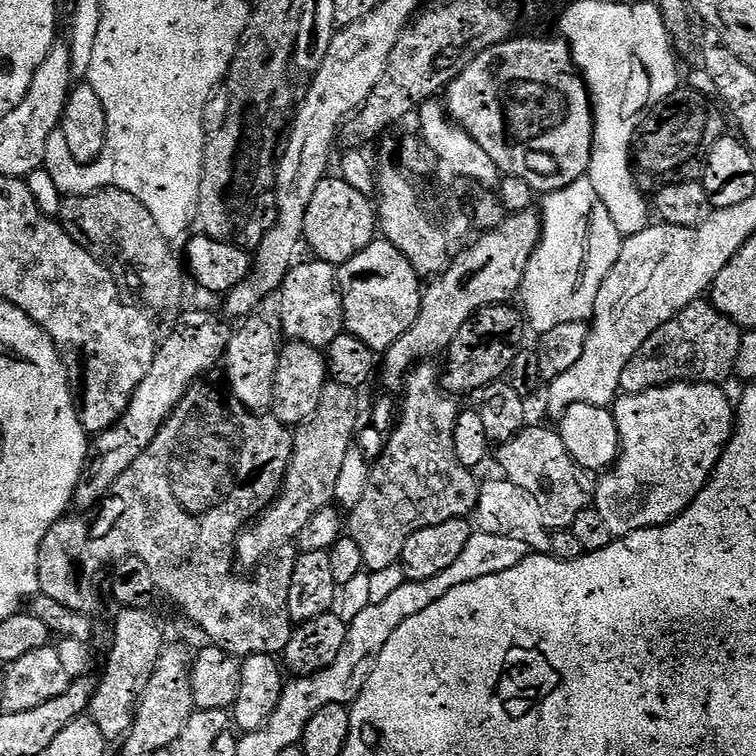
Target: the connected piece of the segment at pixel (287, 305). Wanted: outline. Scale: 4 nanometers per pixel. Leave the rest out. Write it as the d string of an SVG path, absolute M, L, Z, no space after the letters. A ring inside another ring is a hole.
M309 259L309 264L297 263L278 289L280 296L280 324L289 341L300 341L310 347L327 349L334 338L345 331L343 298L337 284L337 265L324 260Z

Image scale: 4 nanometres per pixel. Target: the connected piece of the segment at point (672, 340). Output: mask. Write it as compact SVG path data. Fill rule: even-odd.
M704 298L696 300L638 346L638 354L634 354L622 370L620 392L638 394L664 384L681 382L723 385L723 380L736 371L741 335L742 328L720 313L711 302Z

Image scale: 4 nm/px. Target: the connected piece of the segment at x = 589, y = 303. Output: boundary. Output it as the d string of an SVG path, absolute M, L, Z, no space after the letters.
M588 179L570 182L562 190L547 193L543 200L544 208L539 209L542 234L518 293L518 300L524 303L527 327L536 334L554 330L554 326L565 322L591 321L598 290L614 262L618 262L622 243L610 210L606 210Z

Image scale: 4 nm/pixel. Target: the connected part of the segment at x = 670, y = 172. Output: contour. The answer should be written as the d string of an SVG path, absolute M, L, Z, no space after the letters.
M684 86L647 110L632 139L632 163L641 189L659 190L671 184L682 184L701 175L701 161L725 135L725 113L715 99Z

